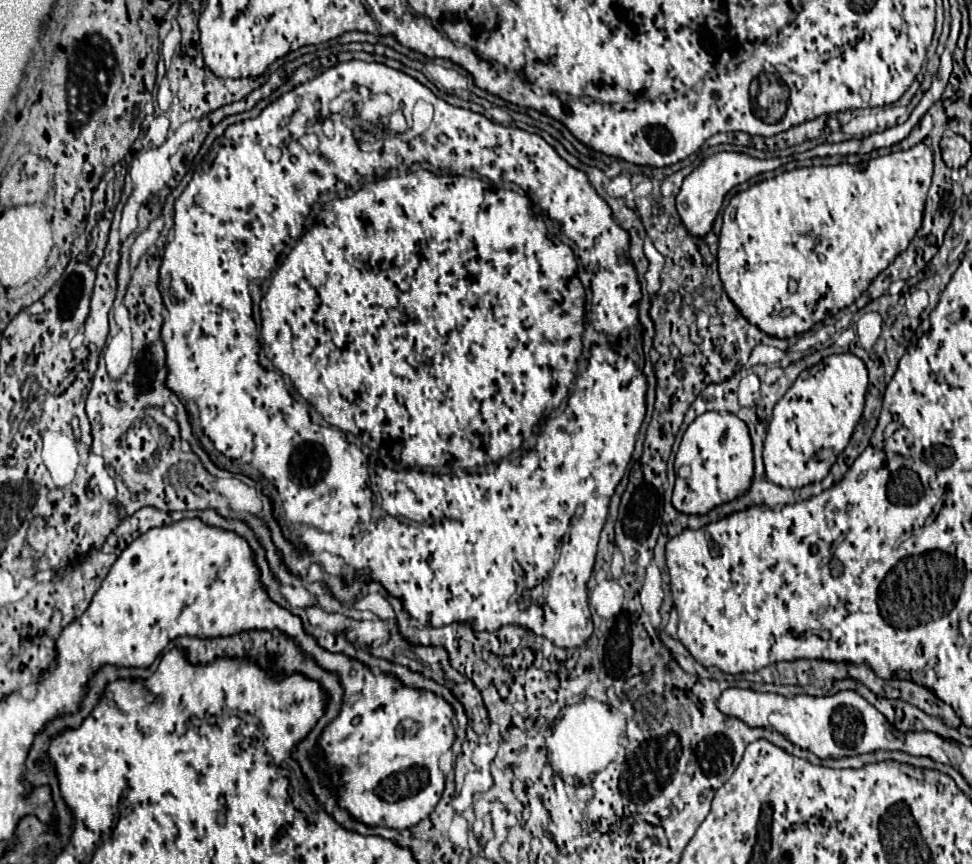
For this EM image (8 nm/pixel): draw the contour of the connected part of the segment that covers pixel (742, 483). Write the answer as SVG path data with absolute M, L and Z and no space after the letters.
M705 412L685 430L675 454L673 506L681 514L707 514L715 506L749 492L753 480L753 448L747 424L729 412Z

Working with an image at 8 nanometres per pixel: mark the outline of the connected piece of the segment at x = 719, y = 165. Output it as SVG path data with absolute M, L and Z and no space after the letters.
M719 152L719 154L713 154L707 160L703 160L703 164L699 168L695 168L683 180L681 192L677 194L677 212L679 212L681 222L687 228L687 232L691 236L699 236L699 238L705 236L711 230L717 212L721 210L725 194L733 186L739 186L739 184L747 182L749 178L763 174L763 172L769 172L769 170L775 170L775 168L779 168L779 158L757 160L747 154L739 154L739 152Z

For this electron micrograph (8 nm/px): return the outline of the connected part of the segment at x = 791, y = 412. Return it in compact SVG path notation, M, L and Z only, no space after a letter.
M835 354L823 358L819 364L803 370L799 378L793 382L793 386L787 390L787 396L783 396L775 410L773 418L769 422L769 430L765 436L763 446L763 462L765 472L771 482L775 482L781 488L803 488L813 482L821 482L827 474L837 456L845 450L853 428L857 426L863 404L865 404L865 392L867 392L867 368L855 354Z

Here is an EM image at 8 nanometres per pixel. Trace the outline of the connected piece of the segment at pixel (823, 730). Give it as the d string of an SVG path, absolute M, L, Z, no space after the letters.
M727 688L717 708L733 716L741 722L745 722L751 728L773 728L781 732L789 742L795 746L813 752L821 760L825 758L845 758L845 756L857 756L865 752L875 750L901 750L911 756L929 756L935 762L951 764L949 756L943 750L943 738L933 732L907 732L907 734L891 734L889 736L889 724L885 722L883 714L877 712L865 698L851 690L837 692L835 696L795 696L791 700L785 700L779 694L769 692L755 692L755 690L743 690L743 688Z

